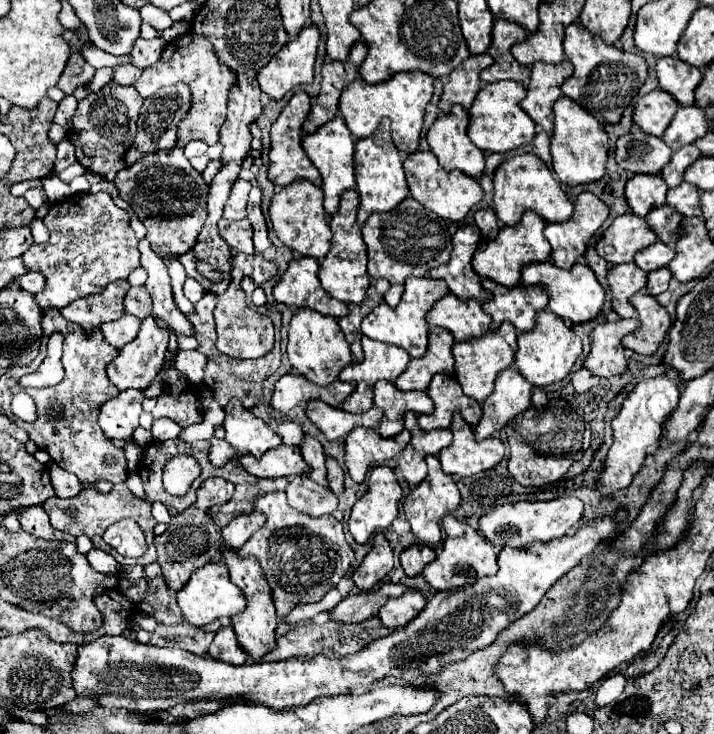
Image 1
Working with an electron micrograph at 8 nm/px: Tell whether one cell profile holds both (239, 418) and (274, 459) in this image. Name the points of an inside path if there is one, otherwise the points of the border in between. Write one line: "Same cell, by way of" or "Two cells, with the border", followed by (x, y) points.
Two cells, with the border (244, 454), (249, 453), (250, 455), (255, 456), (255, 458), (261, 459), (262, 455), (264, 455), (265, 452), (280, 447), (282, 443)

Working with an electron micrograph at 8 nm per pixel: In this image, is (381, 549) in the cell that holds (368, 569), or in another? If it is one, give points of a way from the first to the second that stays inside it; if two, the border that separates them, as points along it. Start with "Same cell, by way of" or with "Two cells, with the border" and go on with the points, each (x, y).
Same cell, by way of (381, 559)

